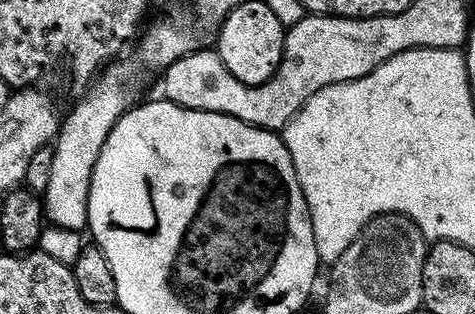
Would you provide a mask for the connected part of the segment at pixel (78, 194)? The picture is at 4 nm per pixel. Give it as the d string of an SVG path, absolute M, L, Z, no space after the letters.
M162 20L148 28L137 37L133 45L134 53L127 60L118 58L107 64L97 79L85 89L86 97L67 116L65 113L61 121L58 135L52 144L52 178L48 178L44 193L44 216L51 225L74 232L87 227L92 170L96 166L96 158L100 158L100 150L112 126L135 103L134 95L141 90L149 72L161 74L169 64L195 51L193 34L181 28L174 20Z

